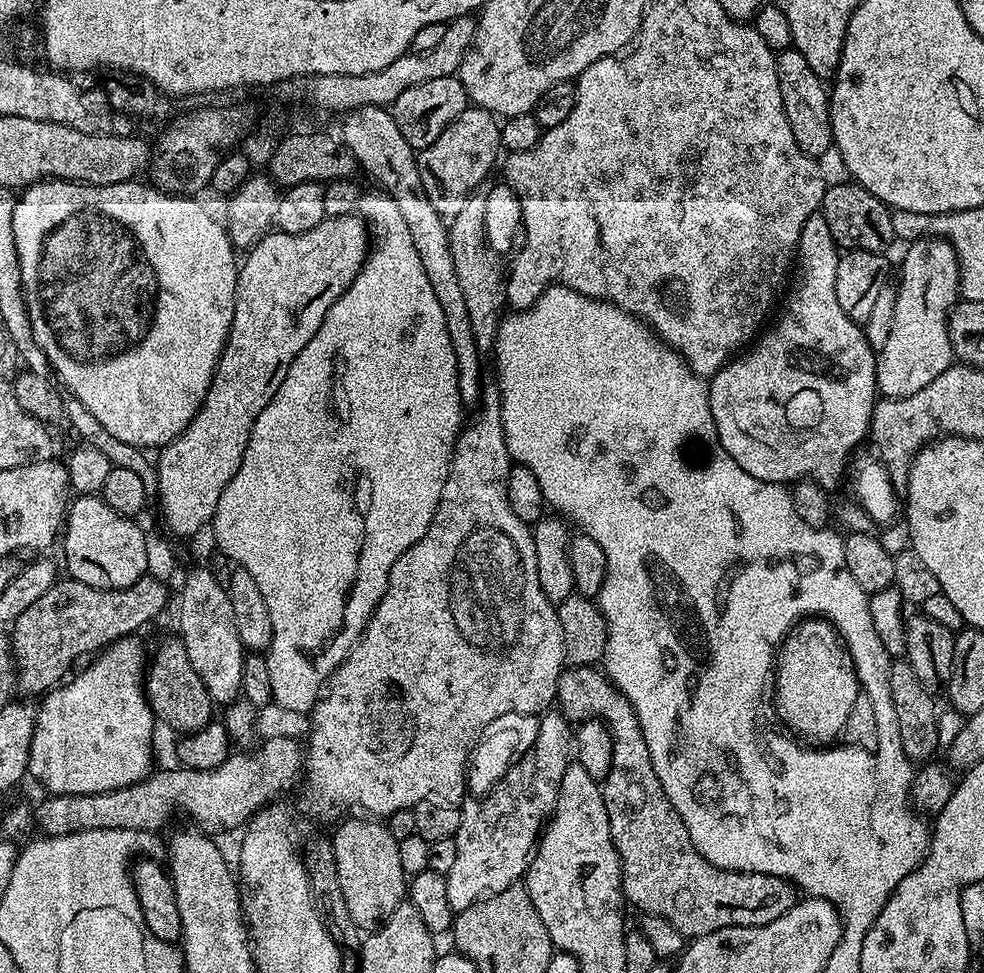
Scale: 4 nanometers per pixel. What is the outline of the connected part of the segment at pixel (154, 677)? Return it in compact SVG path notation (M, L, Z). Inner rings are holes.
M172 634L168 636L156 648L156 653L151 653L150 663L146 668L144 677L144 695L148 698L148 704L152 708L152 715L157 721L160 720L168 728L173 728L176 734L187 734L189 732L197 732L202 730L202 726L213 723L212 708L214 709L214 701L210 698L210 694L206 690L206 686L202 686L202 678L198 678L194 666L190 666L190 658L186 654L186 646L180 641L179 635Z

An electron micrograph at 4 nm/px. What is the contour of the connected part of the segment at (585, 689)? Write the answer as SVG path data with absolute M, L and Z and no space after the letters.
M565 667L556 680L555 703L560 715L566 717L569 722L600 720L607 724L612 732L614 758L610 774L606 774L602 781L602 791L606 802L606 814L610 818L610 834L620 859L624 899L631 907L633 904L634 907L641 908L641 913L666 918L666 922L674 925L674 930L678 930L686 938L695 938L714 934L714 930L766 926L766 922L782 918L786 910L798 903L798 889L791 880L761 872L731 872L714 866L706 858L702 858L702 854L698 854L694 842L690 842L686 822L678 818L678 810L674 810L670 798L666 798L666 790L662 790L658 774L654 774L654 762L650 762L650 749L646 746L638 714L634 714L634 706L630 706L628 699L613 686L599 667Z

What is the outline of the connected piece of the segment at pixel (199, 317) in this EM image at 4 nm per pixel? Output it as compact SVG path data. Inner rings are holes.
M41 180L39 184L31 185L19 193L14 206L14 243L21 266L24 304L33 326L34 340L49 359L55 379L65 389L68 387L67 391L76 396L90 410L90 414L94 414L94 417L106 426L106 430L114 438L143 450L159 450L174 438L178 438L178 434L182 434L186 426L190 426L210 390L210 382L214 378L220 355L232 329L236 305L238 252L232 246L227 227L221 221L219 224L196 201L199 199L174 196L161 192L151 183L140 183L94 186L72 184L69 180Z

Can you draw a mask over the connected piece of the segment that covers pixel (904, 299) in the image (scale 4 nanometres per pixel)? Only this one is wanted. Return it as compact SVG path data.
M939 238L913 240L907 248L896 288L890 339L878 349L876 357L876 387L881 397L890 400L918 394L922 386L930 386L938 374L954 363L948 314L960 296L960 263L956 252L948 241Z

